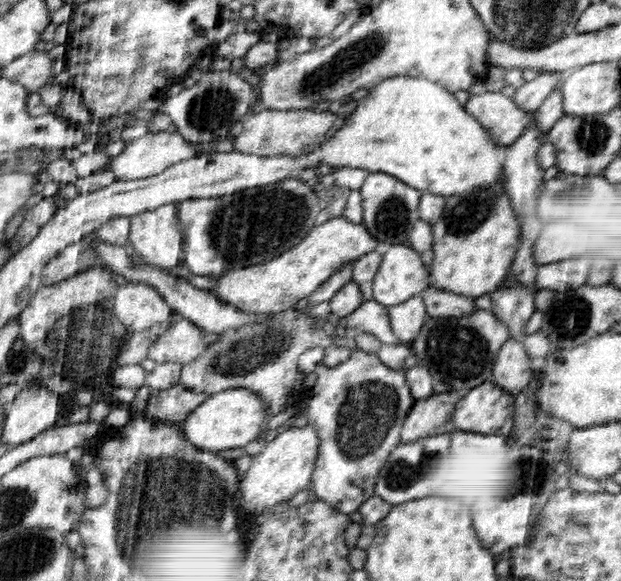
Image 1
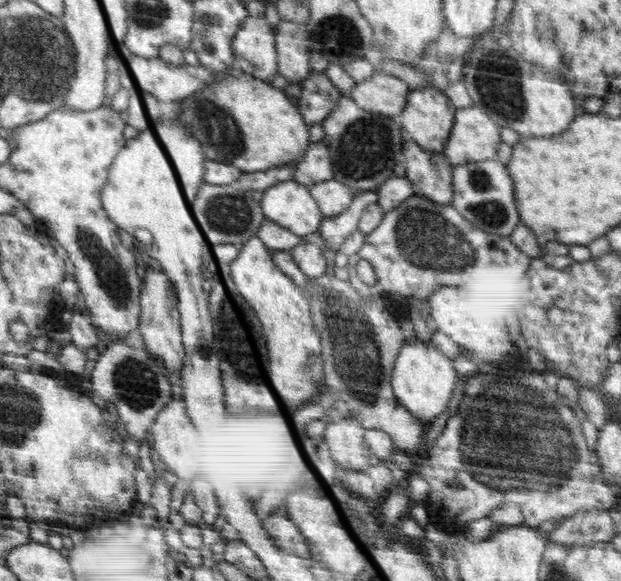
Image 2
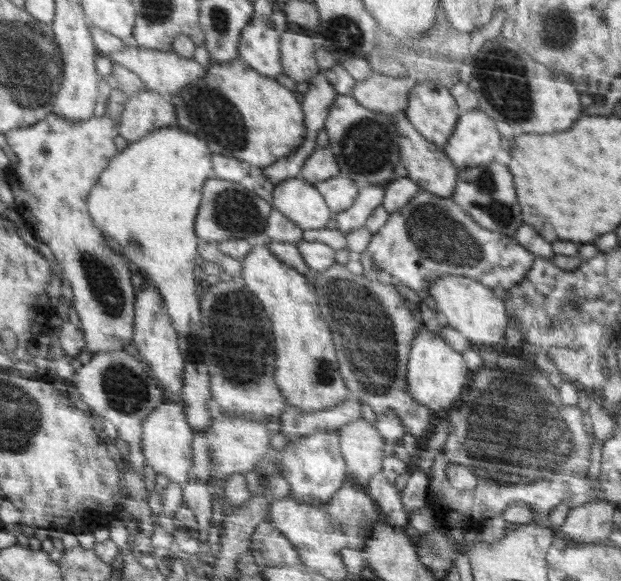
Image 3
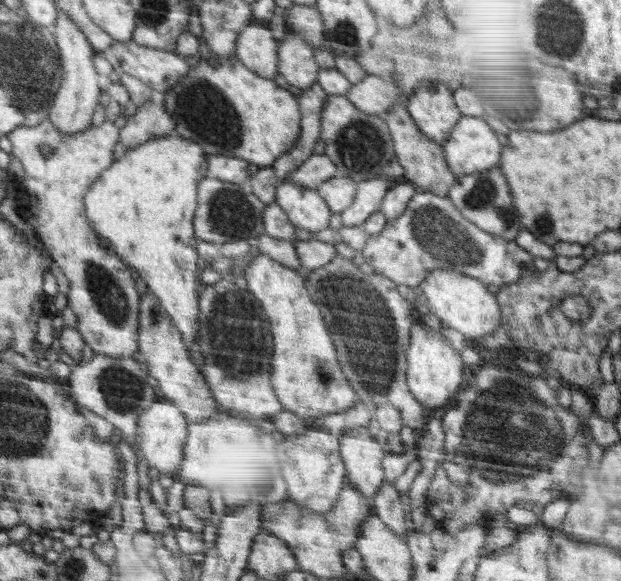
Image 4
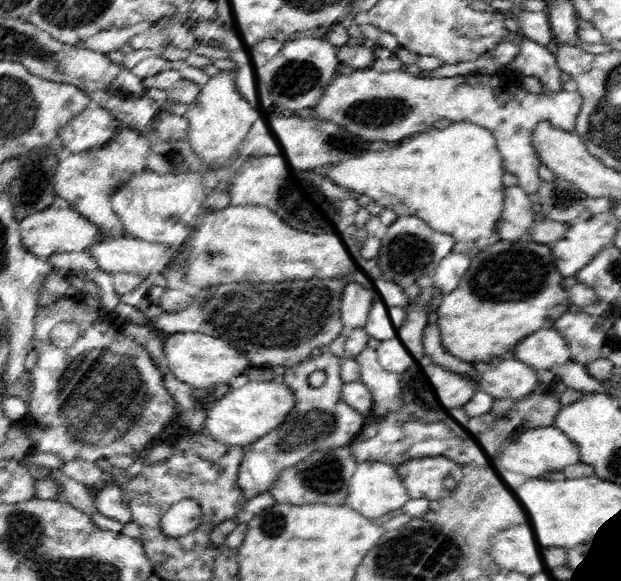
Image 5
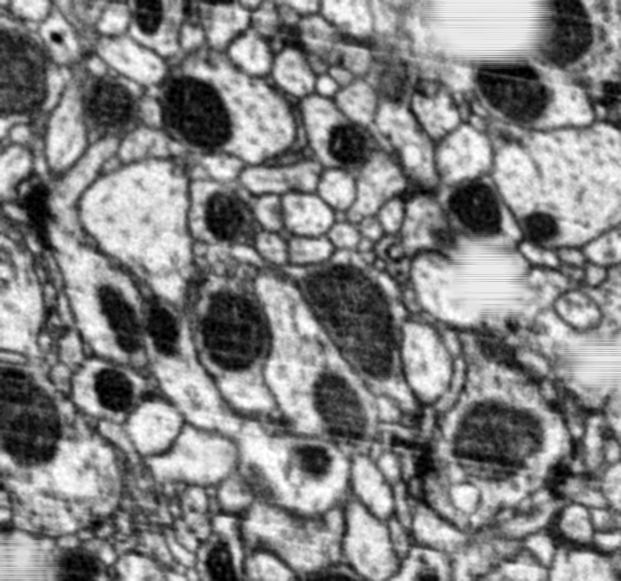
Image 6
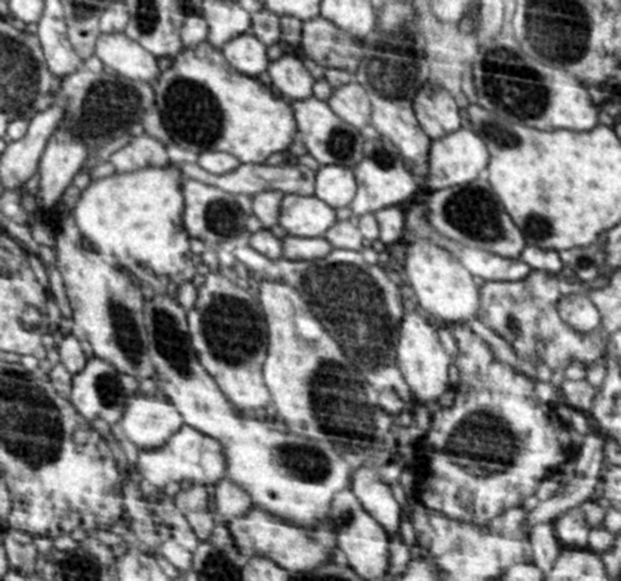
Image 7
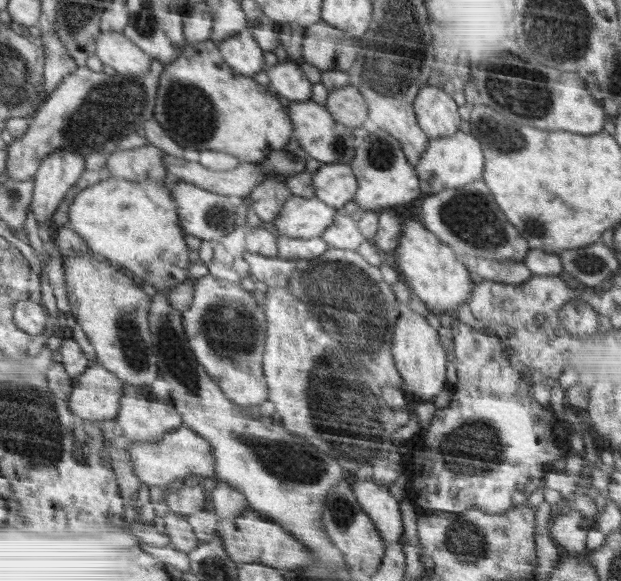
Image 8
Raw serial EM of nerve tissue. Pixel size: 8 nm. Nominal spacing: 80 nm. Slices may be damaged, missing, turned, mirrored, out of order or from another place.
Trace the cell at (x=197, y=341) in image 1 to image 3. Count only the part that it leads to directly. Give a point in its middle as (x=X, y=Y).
(x=363, y=447)

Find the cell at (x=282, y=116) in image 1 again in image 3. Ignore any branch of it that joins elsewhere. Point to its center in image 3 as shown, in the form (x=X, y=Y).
(x=156, y=338)

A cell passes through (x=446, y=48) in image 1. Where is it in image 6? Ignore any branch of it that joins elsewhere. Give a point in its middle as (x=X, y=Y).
(x=107, y=306)

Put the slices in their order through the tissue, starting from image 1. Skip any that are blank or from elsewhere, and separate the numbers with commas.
1, 2, 3, 4, 5, 6, 7, 8

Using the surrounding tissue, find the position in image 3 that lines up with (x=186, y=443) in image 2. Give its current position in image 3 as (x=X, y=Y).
(x=178, y=447)

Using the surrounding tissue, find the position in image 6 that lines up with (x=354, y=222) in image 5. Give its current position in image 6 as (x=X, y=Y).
(x=221, y=275)

